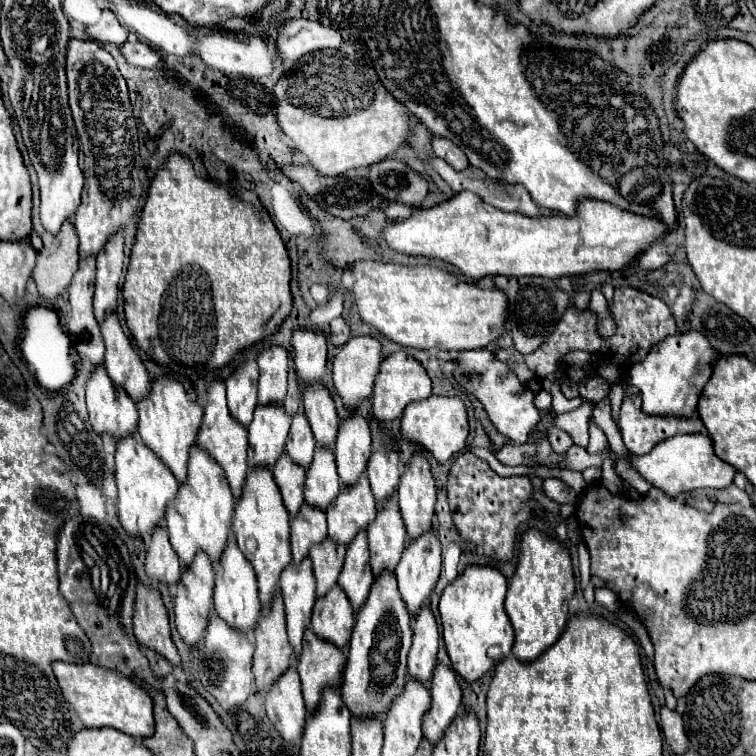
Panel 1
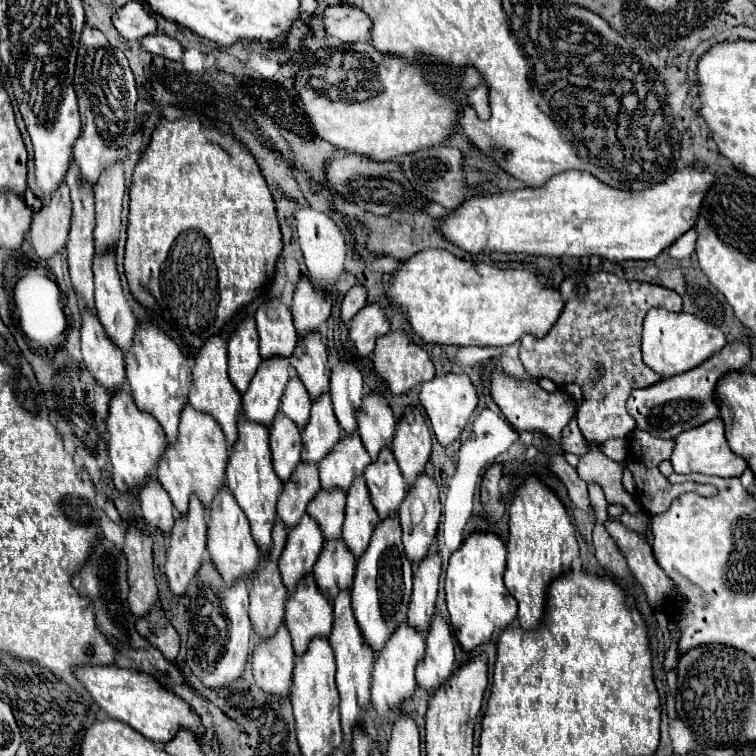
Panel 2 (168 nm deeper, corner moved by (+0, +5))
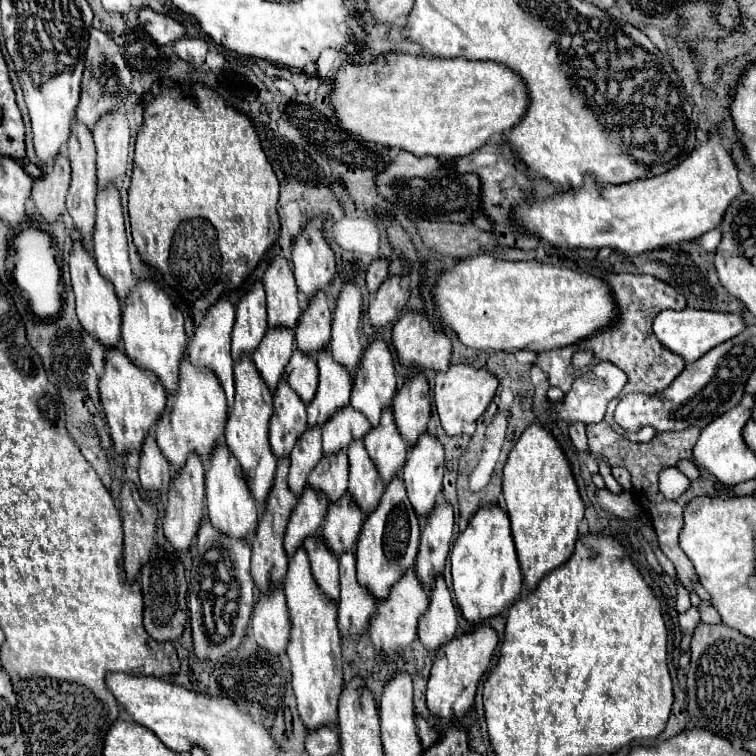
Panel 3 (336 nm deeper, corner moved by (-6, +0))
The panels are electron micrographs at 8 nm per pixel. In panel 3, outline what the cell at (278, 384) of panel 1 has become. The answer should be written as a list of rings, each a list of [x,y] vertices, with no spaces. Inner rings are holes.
[[[274,256],[264,272],[264,288],[268,300],[268,326],[288,326],[296,328],[296,320],[302,314],[300,306],[300,290],[296,286],[290,262],[284,256]]]

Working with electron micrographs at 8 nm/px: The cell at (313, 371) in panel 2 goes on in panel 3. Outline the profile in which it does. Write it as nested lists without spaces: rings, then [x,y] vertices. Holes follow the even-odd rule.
[[[318,290],[298,318],[294,330],[296,346],[302,348],[302,352],[312,352],[314,356],[330,342],[330,324],[332,324],[332,310],[328,306],[326,292]]]

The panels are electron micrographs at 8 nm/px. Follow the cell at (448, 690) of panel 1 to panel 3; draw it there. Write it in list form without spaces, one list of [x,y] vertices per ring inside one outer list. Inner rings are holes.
[[[442,574],[436,576],[436,582],[430,590],[430,604],[428,610],[418,620],[418,636],[430,652],[438,650],[438,646],[450,642],[456,634],[456,608],[446,586]]]

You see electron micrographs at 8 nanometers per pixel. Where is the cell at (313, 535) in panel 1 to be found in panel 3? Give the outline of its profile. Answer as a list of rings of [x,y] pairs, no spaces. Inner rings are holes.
[[[318,426],[306,428],[306,432],[296,440],[294,450],[290,452],[290,490],[300,496],[300,492],[306,486],[308,474],[322,458],[322,440]]]

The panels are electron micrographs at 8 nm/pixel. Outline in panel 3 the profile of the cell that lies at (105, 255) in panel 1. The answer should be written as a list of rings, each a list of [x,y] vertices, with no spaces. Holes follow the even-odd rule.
[[[112,110],[104,114],[96,124],[94,124],[94,144],[96,144],[96,168],[98,168],[98,184],[106,186],[108,182],[116,182],[120,186],[124,172],[126,172],[126,162],[128,162],[128,122],[126,114],[122,110]]]

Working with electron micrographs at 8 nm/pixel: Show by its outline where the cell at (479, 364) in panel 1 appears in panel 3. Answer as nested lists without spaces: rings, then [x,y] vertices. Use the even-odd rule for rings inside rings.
[[[606,362],[596,364],[588,374],[580,376],[580,378],[574,382],[574,386],[572,386],[572,390],[566,394],[564,402],[562,402],[562,404],[554,404],[554,410],[556,410],[556,414],[558,414],[560,418],[564,418],[566,422],[574,422],[574,420],[580,420],[580,422],[584,422],[584,424],[600,422],[600,420],[604,418],[604,414],[606,414],[606,408],[608,408],[610,400],[618,398],[620,390],[626,386],[626,382],[628,382],[628,376],[626,376],[620,368],[616,368],[614,364],[606,364]]]

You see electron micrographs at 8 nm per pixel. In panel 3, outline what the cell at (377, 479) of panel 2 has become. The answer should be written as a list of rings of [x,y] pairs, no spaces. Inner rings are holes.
[[[392,408],[382,410],[380,422],[376,426],[372,426],[370,432],[364,436],[364,444],[384,480],[384,484],[388,484],[390,478],[394,478],[394,476],[400,476],[402,464],[406,462],[408,444],[396,428]]]

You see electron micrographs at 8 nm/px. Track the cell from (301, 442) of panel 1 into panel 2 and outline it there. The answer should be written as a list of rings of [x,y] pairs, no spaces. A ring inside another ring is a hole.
[[[292,377],[288,381],[288,391],[284,391],[284,399],[282,399],[282,413],[302,431],[308,425],[310,419],[310,397],[306,387],[302,385],[302,381],[298,377]]]

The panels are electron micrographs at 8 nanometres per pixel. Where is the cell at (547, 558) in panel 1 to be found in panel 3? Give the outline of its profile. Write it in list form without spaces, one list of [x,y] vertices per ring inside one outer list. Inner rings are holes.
[[[530,424],[510,450],[502,468],[502,492],[512,522],[524,584],[528,590],[534,590],[542,576],[572,556],[574,542],[578,540],[578,524],[584,518],[584,502],[570,460],[554,434],[542,424]]]

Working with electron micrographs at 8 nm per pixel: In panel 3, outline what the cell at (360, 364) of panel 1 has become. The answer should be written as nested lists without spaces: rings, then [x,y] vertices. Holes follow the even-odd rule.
[[[390,276],[382,282],[382,286],[378,288],[378,292],[372,296],[370,300],[370,306],[368,306],[368,314],[370,314],[370,322],[380,330],[384,324],[388,322],[394,322],[408,298],[410,298],[410,290],[404,290],[400,286],[400,280],[402,276]]]

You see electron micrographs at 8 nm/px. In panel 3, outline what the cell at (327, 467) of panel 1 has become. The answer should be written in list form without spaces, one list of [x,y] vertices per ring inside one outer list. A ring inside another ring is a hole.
[[[328,348],[318,352],[318,370],[318,390],[314,398],[306,404],[306,412],[308,424],[322,426],[330,412],[336,412],[338,408],[342,408],[342,404],[350,402],[352,376],[346,366],[338,364],[332,358]]]

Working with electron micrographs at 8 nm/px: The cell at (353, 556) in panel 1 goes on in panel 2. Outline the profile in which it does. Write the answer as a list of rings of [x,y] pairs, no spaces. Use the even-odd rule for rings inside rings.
[[[360,477],[356,479],[356,483],[352,483],[346,495],[346,521],[342,531],[344,545],[356,559],[360,559],[368,549],[376,525],[378,525],[376,511],[368,499],[364,477]]]

